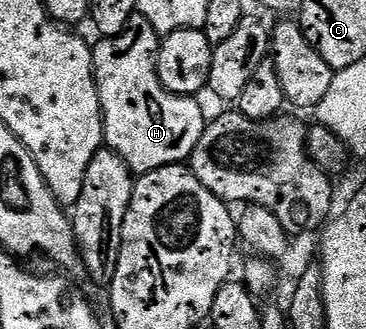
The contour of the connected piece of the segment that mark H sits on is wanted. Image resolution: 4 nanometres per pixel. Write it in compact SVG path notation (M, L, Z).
M134 16L131 23L119 35L101 37L93 50L93 76L97 79L97 94L101 104L101 124L105 126L104 144L119 154L123 163L133 170L134 174L150 173L159 167L179 165L188 162L193 156L195 147L203 135L207 116L201 110L199 100L192 96L181 96L169 93L157 74L158 50L162 38L147 23L147 19Z

